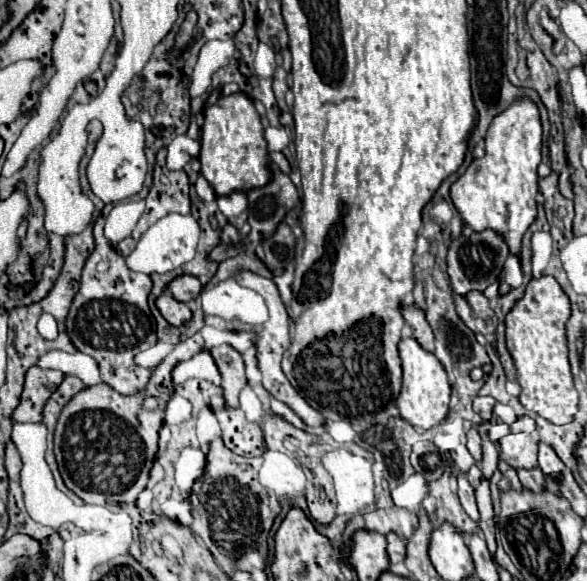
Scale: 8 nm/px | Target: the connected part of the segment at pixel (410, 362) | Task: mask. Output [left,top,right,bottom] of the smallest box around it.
[396,338,450,430]

